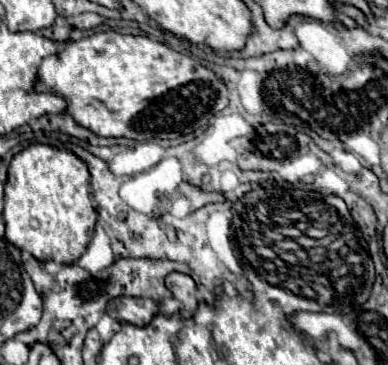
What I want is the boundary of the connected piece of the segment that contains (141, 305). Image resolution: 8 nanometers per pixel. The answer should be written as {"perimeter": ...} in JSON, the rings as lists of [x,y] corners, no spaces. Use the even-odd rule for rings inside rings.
{"perimeter":[[[117,297],[107,305],[107,315],[121,323],[133,323],[137,327],[149,325],[149,321],[159,313],[159,303],[143,297]]]}

